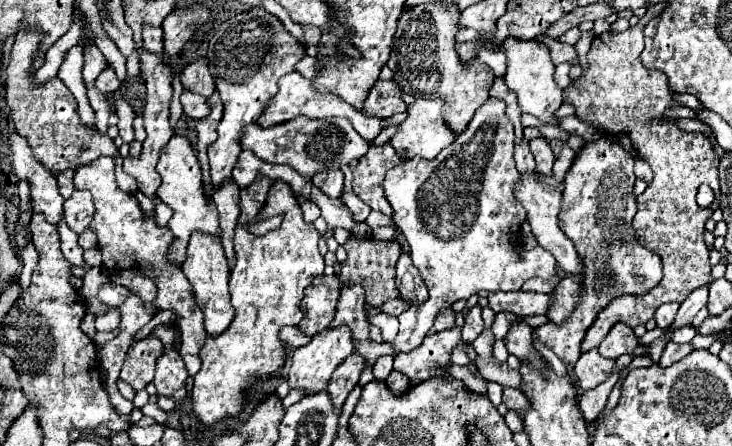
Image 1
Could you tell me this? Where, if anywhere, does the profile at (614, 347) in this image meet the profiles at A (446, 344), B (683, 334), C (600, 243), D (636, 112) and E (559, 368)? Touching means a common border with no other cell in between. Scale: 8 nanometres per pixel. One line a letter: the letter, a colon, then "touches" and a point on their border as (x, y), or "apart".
A: apart
B: apart
C: apart
D: touches (611, 327)
E: apart

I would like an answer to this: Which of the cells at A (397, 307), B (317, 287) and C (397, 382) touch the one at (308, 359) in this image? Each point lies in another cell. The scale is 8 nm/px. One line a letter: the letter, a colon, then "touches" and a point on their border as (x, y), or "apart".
A: apart
B: touches (321, 331)
C: apart

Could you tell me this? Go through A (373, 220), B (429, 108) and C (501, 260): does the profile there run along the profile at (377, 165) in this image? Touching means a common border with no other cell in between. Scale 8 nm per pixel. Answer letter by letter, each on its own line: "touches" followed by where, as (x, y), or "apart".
A: touches (381, 212)
B: touches (396, 150)
C: touches (383, 186)

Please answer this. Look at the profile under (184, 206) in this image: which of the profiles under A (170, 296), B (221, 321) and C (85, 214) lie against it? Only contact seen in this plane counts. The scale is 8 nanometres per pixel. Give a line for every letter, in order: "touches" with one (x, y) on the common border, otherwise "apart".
A: touches (171, 247)
B: touches (191, 235)
C: apart

